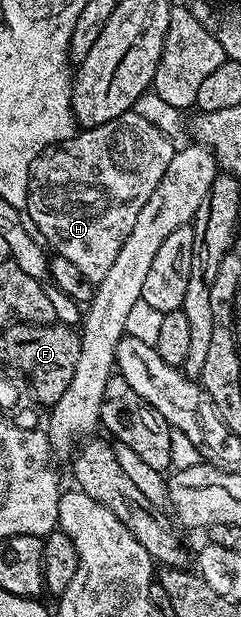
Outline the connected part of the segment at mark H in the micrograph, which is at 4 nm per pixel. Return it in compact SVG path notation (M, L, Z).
M134 112L89 130L81 129L65 142L46 147L34 160L28 177L27 221L53 251L56 249L59 257L73 262L86 280L98 283L114 265L122 244L126 244L126 236L130 236L134 220L138 220L138 212L142 212L142 204L150 200L150 192L158 188L158 180L162 180L166 168L170 168L173 153L172 141L150 124L150 120Z

